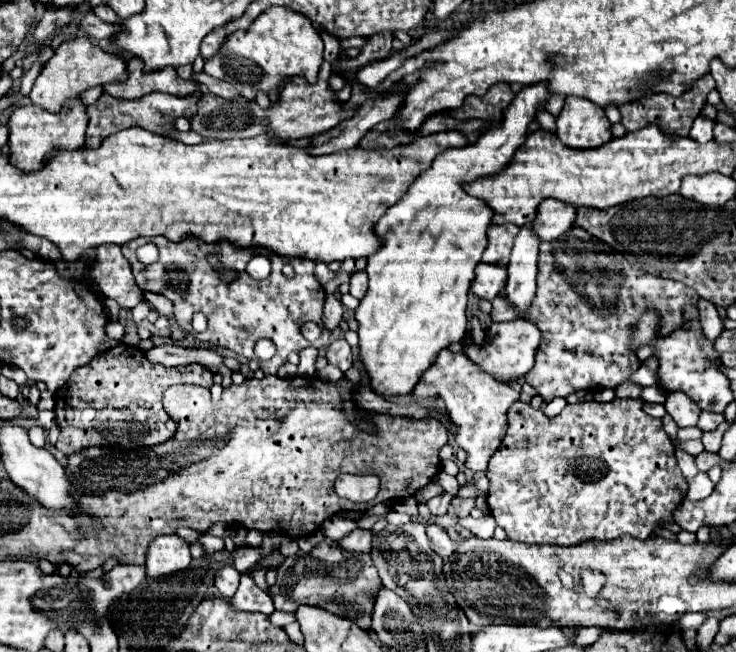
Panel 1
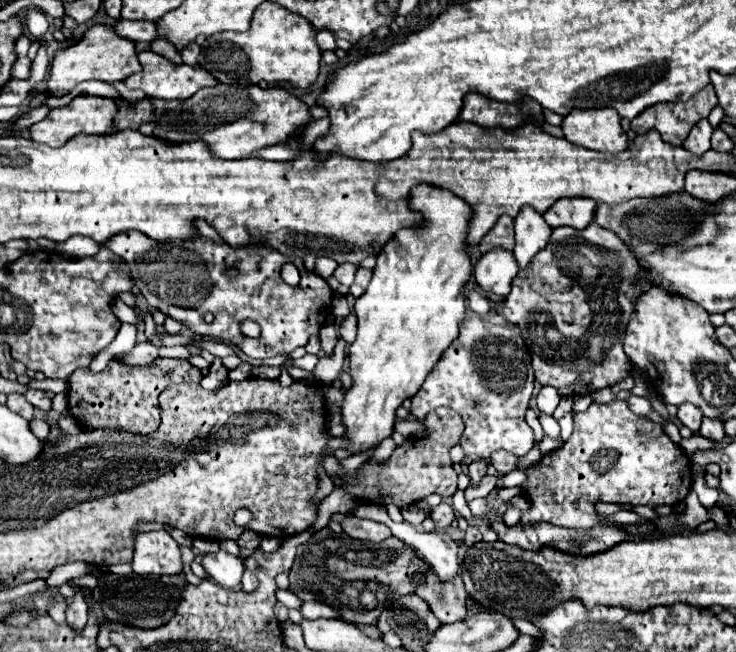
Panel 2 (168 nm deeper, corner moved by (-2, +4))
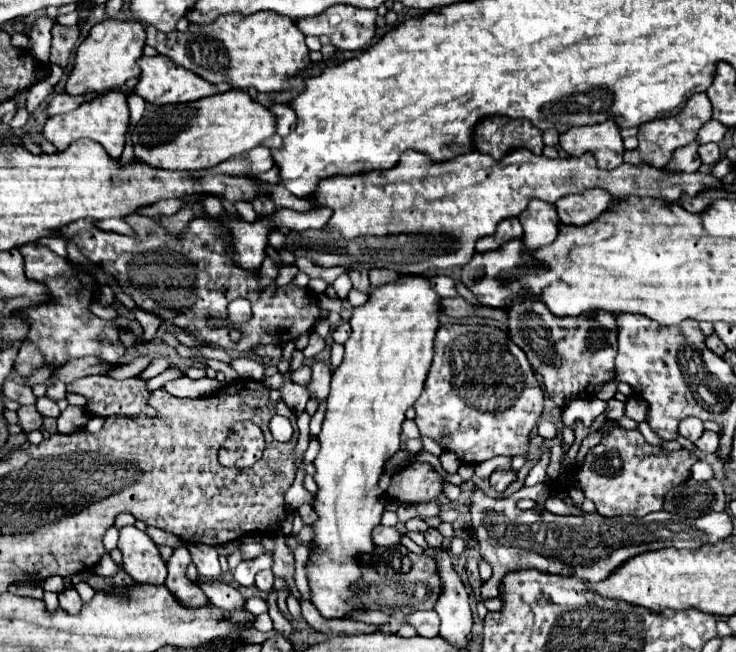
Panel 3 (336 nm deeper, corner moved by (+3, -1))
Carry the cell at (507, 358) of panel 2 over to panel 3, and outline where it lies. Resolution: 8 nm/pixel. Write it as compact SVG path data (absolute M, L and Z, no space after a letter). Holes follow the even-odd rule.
M441 325L439 331L437 331L437 337L435 337L435 357L433 357L433 365L429 369L429 375L427 375L427 381L425 381L425 389L421 393L421 397L415 401L415 423L421 431L423 437L431 437L435 439L437 443L441 443L443 447L451 449L457 453L457 457L463 461L463 463L481 463L481 461L487 461L487 459L493 459L493 457L499 457L499 455L505 455L505 457L515 457L515 455L521 455L521 457L527 457L529 453L529 433L531 429L535 427L541 411L543 411L543 391L533 375L533 369L525 357L525 353L509 339L509 335L499 329L499 327L491 327L491 325ZM441 435L449 435L449 443L445 445L441 441Z

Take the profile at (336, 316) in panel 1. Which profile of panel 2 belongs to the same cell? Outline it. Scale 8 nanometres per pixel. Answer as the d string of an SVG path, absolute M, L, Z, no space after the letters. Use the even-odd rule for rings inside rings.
M332 324L332 326L324 326L322 330L320 330L320 340L322 340L322 350L324 350L324 354L332 354L332 350L334 350L334 346L336 346L336 340L338 340L338 334L336 334L336 326Z

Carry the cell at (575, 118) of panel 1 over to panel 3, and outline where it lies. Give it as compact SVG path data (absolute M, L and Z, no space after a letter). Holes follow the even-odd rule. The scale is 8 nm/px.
M611 119L599 125L569 129L559 137L559 145L571 157L591 151L601 169L615 169L623 163L623 139L619 135L619 127Z

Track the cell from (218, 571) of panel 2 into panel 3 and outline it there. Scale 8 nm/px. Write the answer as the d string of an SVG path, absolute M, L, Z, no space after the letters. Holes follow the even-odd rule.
M189 545L189 549L191 549L191 557L199 575L211 581L219 579L221 565L217 559L217 549L211 549L209 545Z

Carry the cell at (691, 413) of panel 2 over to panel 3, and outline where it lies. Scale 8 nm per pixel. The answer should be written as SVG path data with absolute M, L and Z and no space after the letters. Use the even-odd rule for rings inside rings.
M687 417L679 423L679 433L691 441L697 441L703 433L703 421L701 419L695 419L695 417Z

